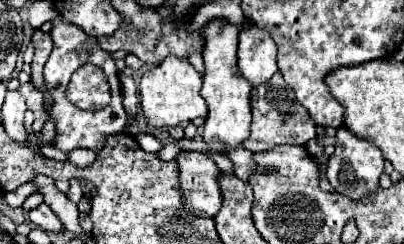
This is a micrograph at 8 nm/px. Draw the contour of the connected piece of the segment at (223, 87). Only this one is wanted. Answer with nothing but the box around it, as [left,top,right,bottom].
[201,19,251,155]

